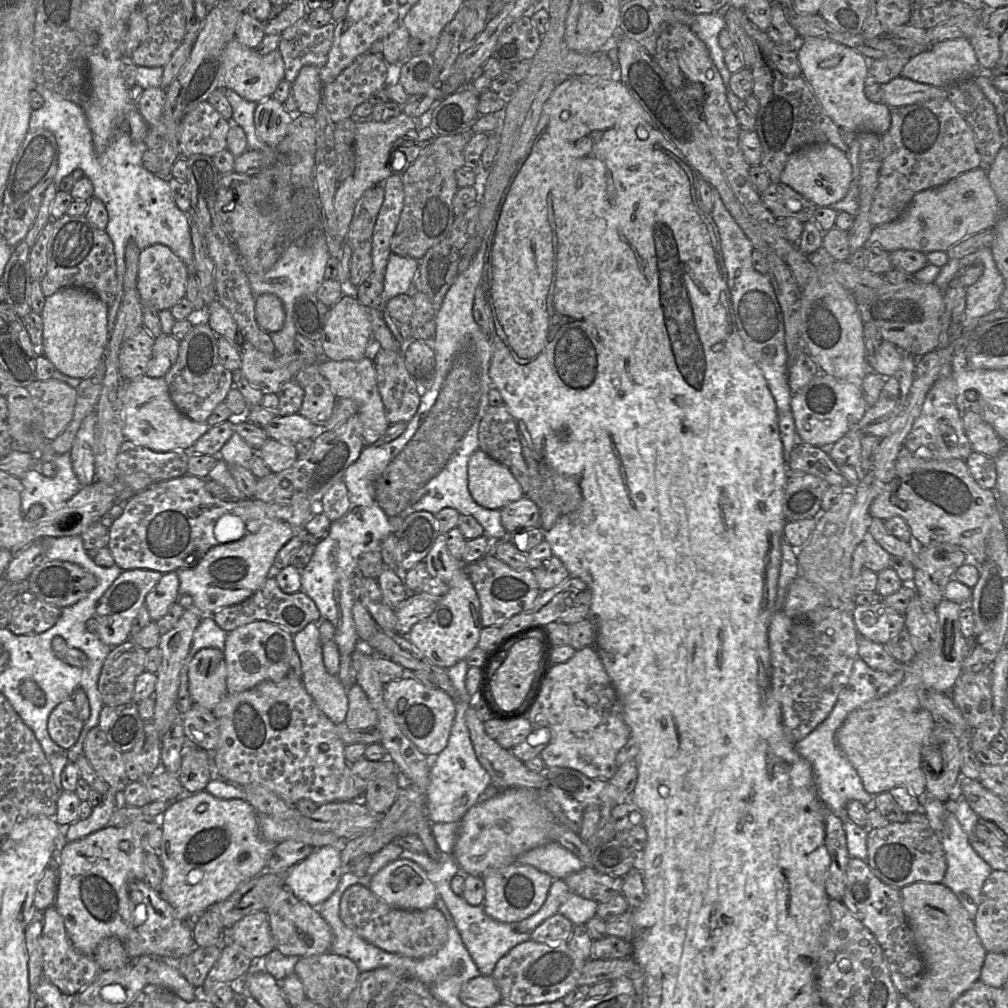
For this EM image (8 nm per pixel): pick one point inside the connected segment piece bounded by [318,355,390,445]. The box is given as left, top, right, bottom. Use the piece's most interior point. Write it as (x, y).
(356, 379)

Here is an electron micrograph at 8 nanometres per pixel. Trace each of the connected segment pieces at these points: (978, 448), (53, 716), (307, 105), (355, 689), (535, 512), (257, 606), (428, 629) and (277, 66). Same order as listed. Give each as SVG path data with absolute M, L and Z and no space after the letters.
M964 411L961 420L973 451L995 458L1001 450L1005 449L1004 442L994 428L979 414Z
M72 698L58 704L48 718L49 735L64 750L70 749L77 742L83 725Z
M304 66L291 84L291 92L296 100L298 112L314 116L321 101L322 82L320 68Z
M353 684L347 689L348 711L345 725L351 730L376 727L378 716L372 707L367 694L359 684Z
M527 496L509 503L500 512L501 523L508 533L513 533L521 528L539 527L539 507Z
M269 576L251 597L214 612L212 617L218 626L227 632L253 621L262 620L274 623L295 635L309 623L318 621L321 615L316 604L307 594L301 590L292 594L285 593L278 586L274 576Z
M445 534L438 535L424 561L430 576L445 582L449 590L441 597L433 613L411 628L407 639L431 663L447 669L465 660L478 646L483 629L480 601L471 579L465 572L466 564L455 559L448 551Z
M237 38L230 40L223 53L223 87L235 91L250 102L260 103L272 97L278 84L285 78L284 61L279 50L261 55L256 49L241 44Z

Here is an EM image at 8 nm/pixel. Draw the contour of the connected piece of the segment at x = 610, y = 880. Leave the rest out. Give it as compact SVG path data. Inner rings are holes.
M582 867L578 872L569 874L563 881L571 893L596 903L622 894L622 878L607 876L593 867Z

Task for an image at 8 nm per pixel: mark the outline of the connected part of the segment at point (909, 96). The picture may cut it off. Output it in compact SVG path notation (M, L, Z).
M898 76L882 85L883 103L897 108L933 99L948 99L946 88L919 83Z

